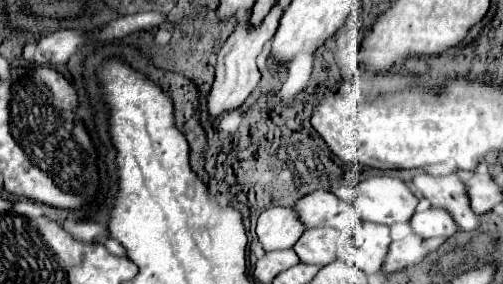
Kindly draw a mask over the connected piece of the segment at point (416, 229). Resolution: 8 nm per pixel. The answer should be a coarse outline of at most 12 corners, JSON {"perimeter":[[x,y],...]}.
{"perimeter":[[427,209],[409,221],[423,239],[449,239],[457,229],[447,211]]}

